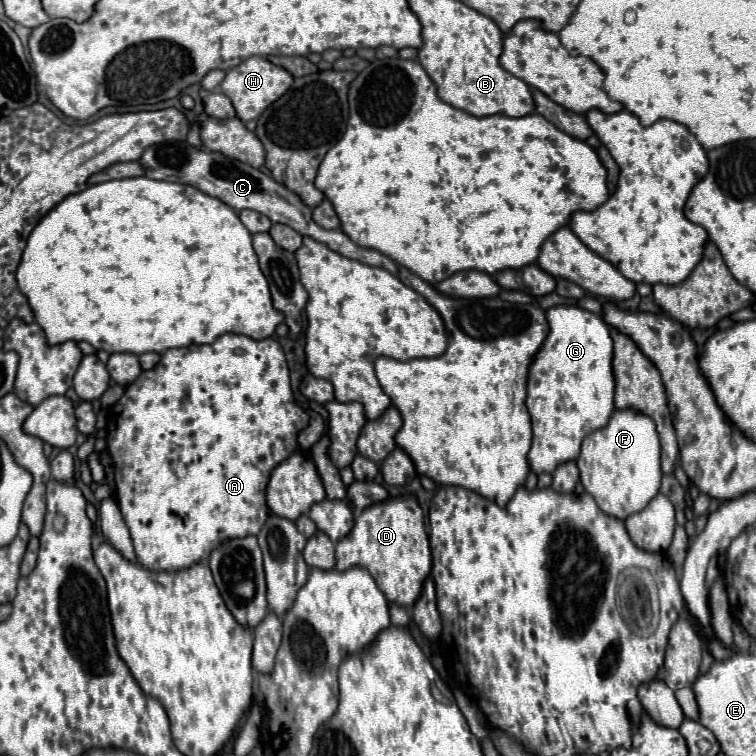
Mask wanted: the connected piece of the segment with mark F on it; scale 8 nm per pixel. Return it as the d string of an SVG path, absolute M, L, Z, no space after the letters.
M614 411L608 425L586 435L582 441L582 453L578 457L578 469L580 469L580 481L584 489L596 499L598 507L616 519L628 519L630 515L642 511L654 495L658 495L660 489L660 441L658 433L654 431L654 421L646 419L646 415L634 415L634 411Z

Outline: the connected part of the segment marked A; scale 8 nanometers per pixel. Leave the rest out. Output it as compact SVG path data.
M226 333L226 335L220 335L210 345L190 345L184 349L164 351L160 363L150 371L142 371L140 377L126 387L122 399L112 407L112 417L108 423L108 437L106 437L108 453L116 469L114 481L116 481L118 507L130 529L138 563L152 571L178 571L210 557L210 551L224 539L258 535L260 527L270 515L266 507L266 487L270 481L270 473L298 449L298 433L308 425L308 419L310 419L308 413L304 413L294 401L284 351L280 343L272 337L254 341L246 335Z

